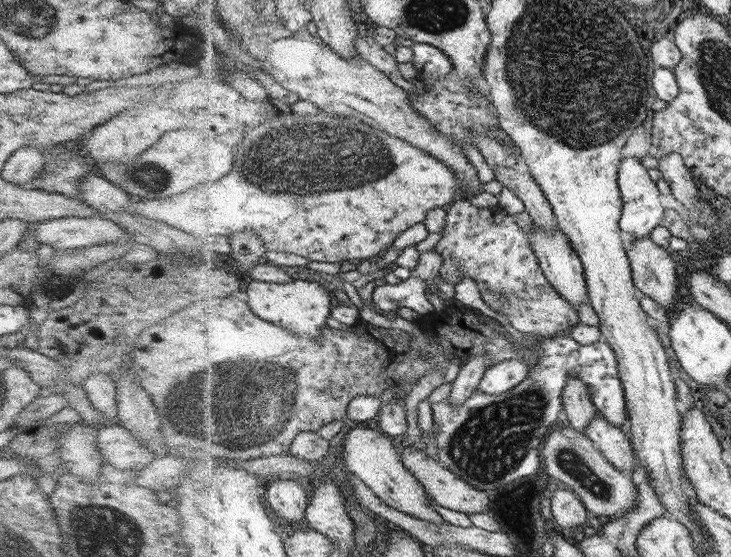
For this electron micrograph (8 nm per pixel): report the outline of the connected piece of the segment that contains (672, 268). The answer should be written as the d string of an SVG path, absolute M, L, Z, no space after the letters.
M650 237L630 242L632 278L640 293L653 298L666 310L674 310L678 304L678 280L675 261L666 249L654 243Z

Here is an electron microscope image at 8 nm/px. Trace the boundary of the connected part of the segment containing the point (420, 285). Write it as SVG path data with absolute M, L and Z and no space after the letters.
M411 276L396 285L380 284L375 290L373 300L383 310L390 310L397 314L399 308L410 307L424 316L434 314L434 304L428 300L426 293L429 282L420 277Z

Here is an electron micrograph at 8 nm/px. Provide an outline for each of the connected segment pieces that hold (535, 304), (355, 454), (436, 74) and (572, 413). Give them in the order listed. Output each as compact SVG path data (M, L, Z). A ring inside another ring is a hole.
M461 197L448 211L444 237L436 246L445 258L440 275L453 285L463 276L475 280L484 302L507 317L516 330L533 338L567 332L579 322L579 311L543 274L529 239L534 219L526 210L507 215L499 206L479 208Z
M375 424L351 428L343 440L341 454L347 471L364 480L386 504L432 524L452 524L436 511L433 500L421 481L405 466L398 440L388 436Z
M416 43L414 64L419 70L420 77L425 80L447 77L453 71L452 58L440 50L438 46L428 43Z
M578 377L568 379L562 399L569 426L585 434L586 426L590 424L597 413L585 382Z

